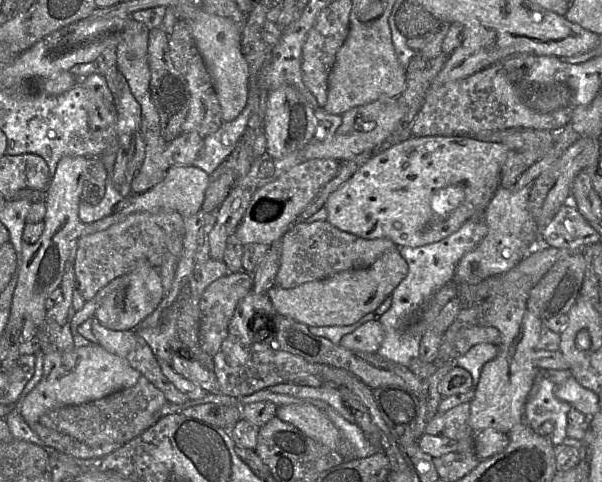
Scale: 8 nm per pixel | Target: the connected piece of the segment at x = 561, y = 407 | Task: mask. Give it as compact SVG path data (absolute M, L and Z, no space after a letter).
M536 375L535 379L537 392L525 404L525 423L536 434L549 438L554 446L560 445L567 437L567 414L572 406L555 396L555 383L544 376Z

